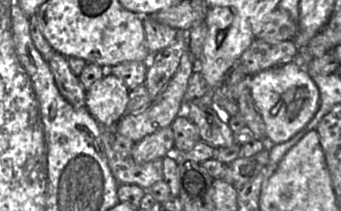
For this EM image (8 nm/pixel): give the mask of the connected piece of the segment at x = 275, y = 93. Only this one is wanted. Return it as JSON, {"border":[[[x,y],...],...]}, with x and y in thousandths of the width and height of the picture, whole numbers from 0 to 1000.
{"border":[[[874,289],[751,346],[727,370],[727,408],[774,569],[786,687],[833,678],[853,659],[903,588],[935,517],[935,422]]]}

